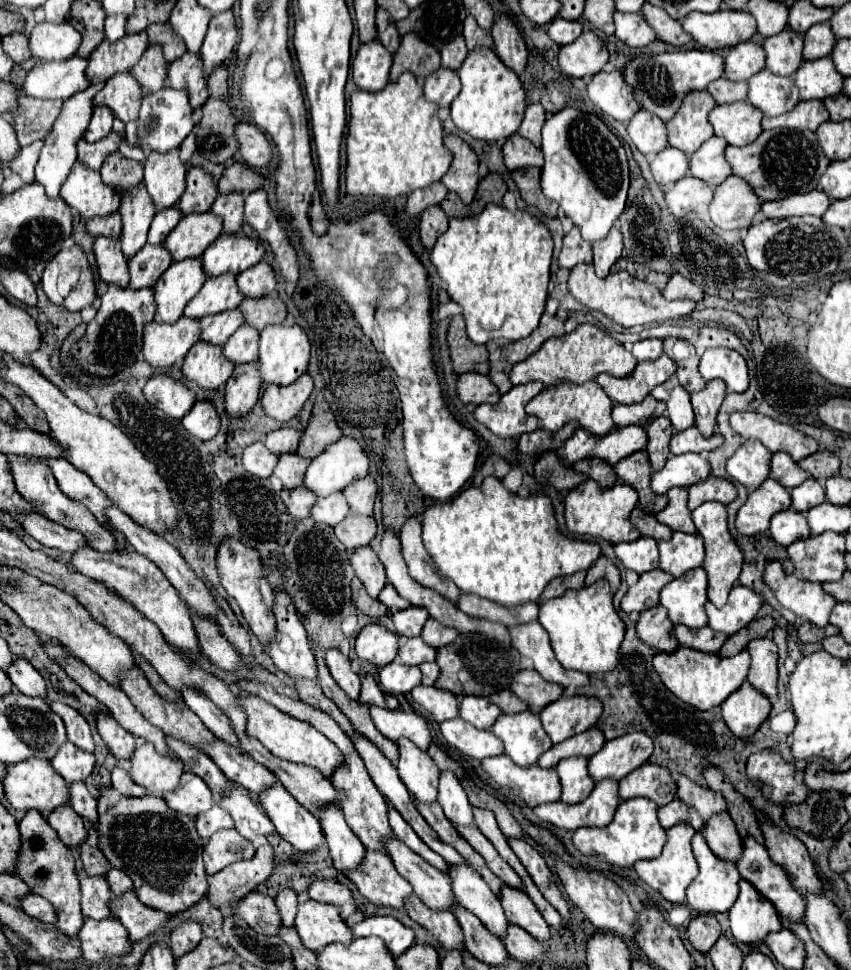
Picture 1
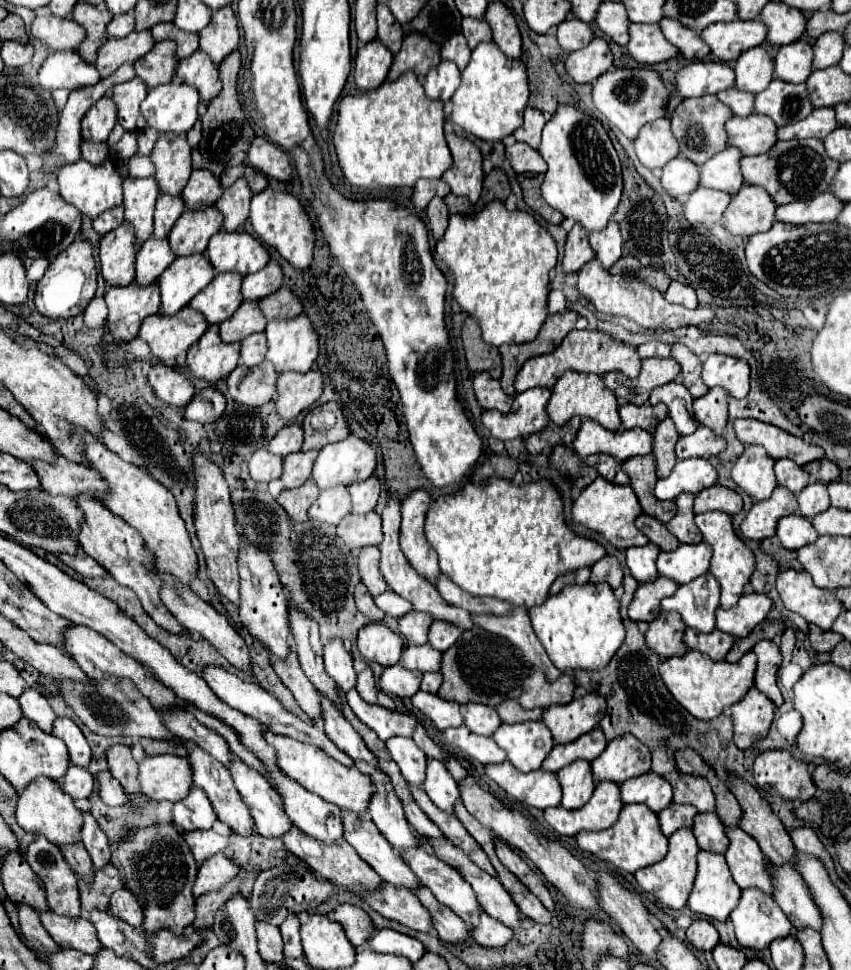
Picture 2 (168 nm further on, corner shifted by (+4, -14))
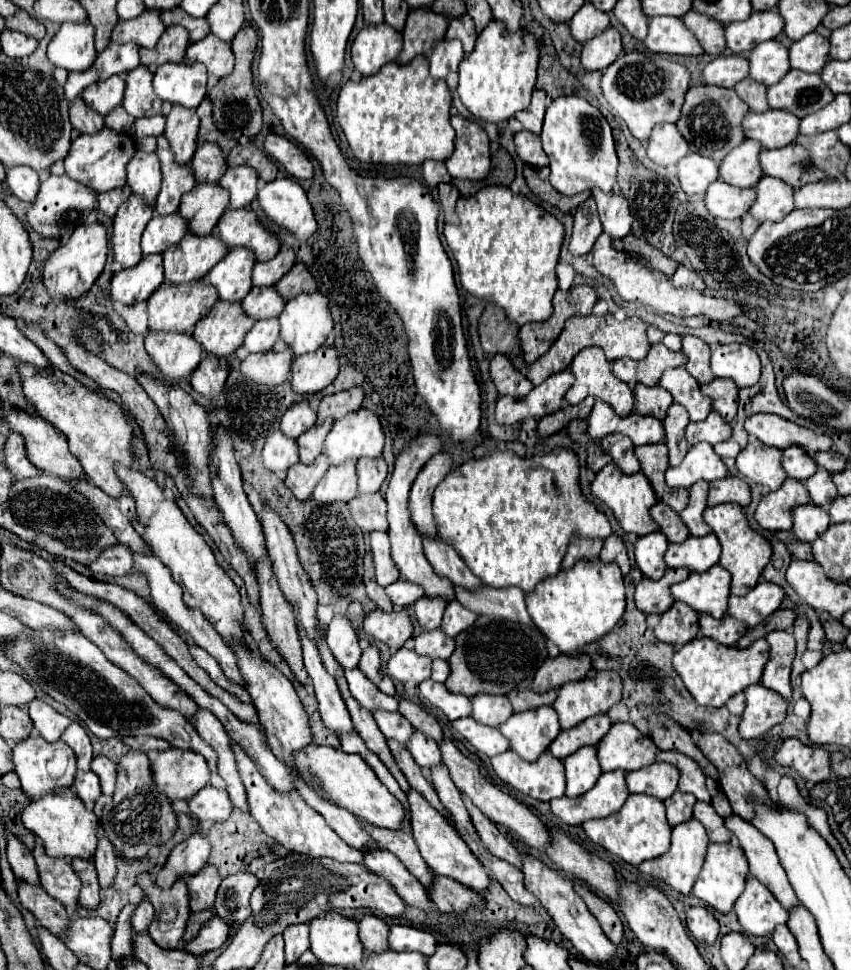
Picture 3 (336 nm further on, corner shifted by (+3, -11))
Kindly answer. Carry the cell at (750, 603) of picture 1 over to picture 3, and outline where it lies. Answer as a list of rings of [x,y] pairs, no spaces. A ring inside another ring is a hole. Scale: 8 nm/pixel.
[[[761,581],[743,597],[729,597],[727,615],[743,621],[747,627],[759,625],[765,617],[779,609],[785,593],[775,583]]]

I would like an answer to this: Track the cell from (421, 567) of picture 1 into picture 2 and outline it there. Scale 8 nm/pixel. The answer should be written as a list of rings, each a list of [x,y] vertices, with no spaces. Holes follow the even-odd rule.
[[[414,490],[404,498],[400,544],[406,558],[414,566],[414,570],[422,574],[426,580],[436,582],[436,578],[440,576],[436,550],[432,550],[432,546],[428,546],[428,540],[424,538],[424,522],[426,522],[428,504],[430,504],[428,490]]]

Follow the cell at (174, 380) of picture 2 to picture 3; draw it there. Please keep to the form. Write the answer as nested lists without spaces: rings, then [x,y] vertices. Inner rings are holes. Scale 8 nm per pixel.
[[[147,333],[145,349],[167,381],[181,381],[185,377],[191,377],[191,373],[201,363],[201,353],[203,353],[201,347],[197,347],[197,343],[193,343],[191,335],[149,335]]]

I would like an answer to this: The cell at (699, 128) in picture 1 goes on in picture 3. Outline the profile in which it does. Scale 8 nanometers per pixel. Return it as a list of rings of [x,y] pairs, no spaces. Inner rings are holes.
[[[697,85],[687,91],[681,117],[675,125],[689,143],[691,151],[709,157],[713,161],[721,161],[733,147],[737,147],[745,139],[741,131],[741,119],[745,117],[747,111],[749,107],[745,107],[745,103],[737,97],[733,89]]]

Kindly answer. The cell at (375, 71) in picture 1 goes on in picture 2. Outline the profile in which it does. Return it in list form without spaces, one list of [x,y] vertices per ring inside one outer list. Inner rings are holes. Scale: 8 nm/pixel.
[[[370,40],[358,48],[354,60],[354,80],[360,90],[378,88],[392,66],[392,52],[378,40]]]

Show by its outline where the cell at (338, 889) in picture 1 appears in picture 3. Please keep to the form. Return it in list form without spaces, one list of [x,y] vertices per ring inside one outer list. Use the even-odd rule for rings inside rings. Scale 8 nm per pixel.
[[[369,913],[357,925],[359,925],[359,939],[361,939],[363,949],[367,953],[389,949],[389,945],[387,945],[389,925],[383,919],[379,919],[373,913]]]

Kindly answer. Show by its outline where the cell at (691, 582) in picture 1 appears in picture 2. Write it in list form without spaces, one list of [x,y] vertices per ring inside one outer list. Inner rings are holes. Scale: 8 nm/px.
[[[708,572],[696,580],[682,584],[672,596],[662,600],[662,610],[680,612],[686,626],[698,632],[712,632],[716,624],[716,608],[720,604],[720,584]]]

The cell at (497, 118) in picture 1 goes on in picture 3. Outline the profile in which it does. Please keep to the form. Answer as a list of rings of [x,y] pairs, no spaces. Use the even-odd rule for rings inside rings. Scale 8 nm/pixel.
[[[493,19],[489,27],[485,27],[485,31],[477,37],[473,53],[461,61],[457,87],[461,103],[475,119],[483,119],[489,123],[511,119],[515,113],[529,107],[531,91],[537,77],[537,61],[539,49],[533,35],[523,31],[509,35],[503,23],[497,23]]]

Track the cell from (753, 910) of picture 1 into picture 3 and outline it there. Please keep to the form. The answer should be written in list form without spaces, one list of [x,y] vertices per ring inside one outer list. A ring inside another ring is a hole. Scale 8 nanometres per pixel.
[[[755,877],[747,879],[745,891],[735,901],[735,913],[743,931],[755,937],[771,935],[777,925],[783,925],[789,919],[789,911],[785,911],[771,891]]]

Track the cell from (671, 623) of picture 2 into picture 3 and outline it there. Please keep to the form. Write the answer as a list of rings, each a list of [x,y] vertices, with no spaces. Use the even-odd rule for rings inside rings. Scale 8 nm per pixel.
[[[675,601],[671,609],[661,615],[661,621],[653,629],[653,633],[659,641],[679,649],[697,637],[697,619],[699,615],[691,607],[685,607],[685,603]]]

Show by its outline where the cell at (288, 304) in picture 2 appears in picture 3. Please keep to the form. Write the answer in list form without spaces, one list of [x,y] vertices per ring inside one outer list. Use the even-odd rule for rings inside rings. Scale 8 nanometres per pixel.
[[[297,263],[285,277],[279,279],[279,283],[275,285],[275,291],[283,297],[283,301],[289,301],[301,293],[307,293],[307,295],[315,293],[317,285],[313,275],[307,271],[307,267]]]

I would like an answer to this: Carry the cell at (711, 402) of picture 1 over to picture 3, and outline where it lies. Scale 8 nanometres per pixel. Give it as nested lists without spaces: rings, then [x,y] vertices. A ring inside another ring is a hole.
[[[713,379],[701,385],[701,393],[713,401],[713,411],[717,411],[727,423],[737,415],[737,385],[731,379]]]

